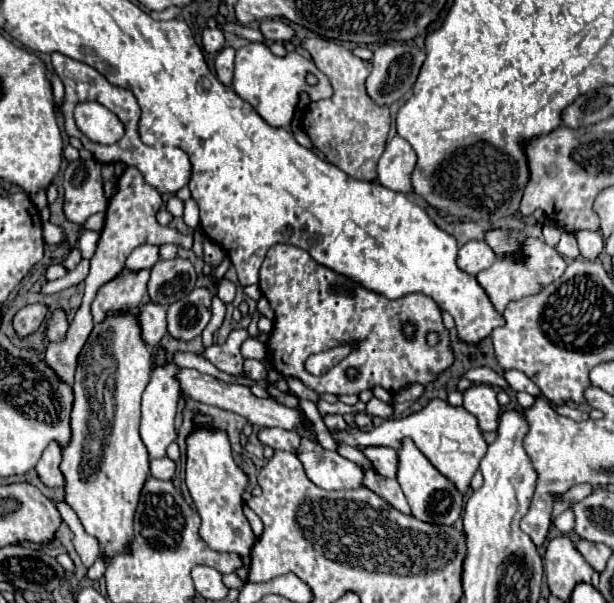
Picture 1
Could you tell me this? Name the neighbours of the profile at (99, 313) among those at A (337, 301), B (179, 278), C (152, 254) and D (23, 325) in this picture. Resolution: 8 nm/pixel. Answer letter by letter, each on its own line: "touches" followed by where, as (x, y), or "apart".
A: apart
B: touches (146, 285)
C: touches (136, 271)
D: apart

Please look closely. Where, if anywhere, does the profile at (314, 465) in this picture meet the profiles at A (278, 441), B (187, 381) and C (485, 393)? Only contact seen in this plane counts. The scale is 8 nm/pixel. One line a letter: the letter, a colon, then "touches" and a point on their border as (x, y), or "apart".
A: touches (299, 445)
B: touches (309, 438)
C: apart

